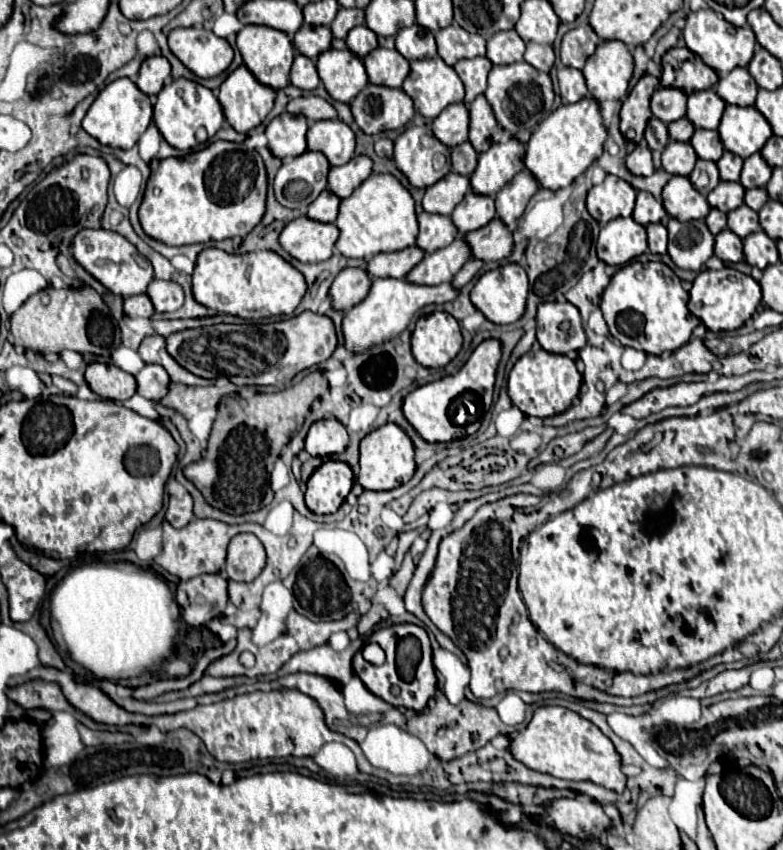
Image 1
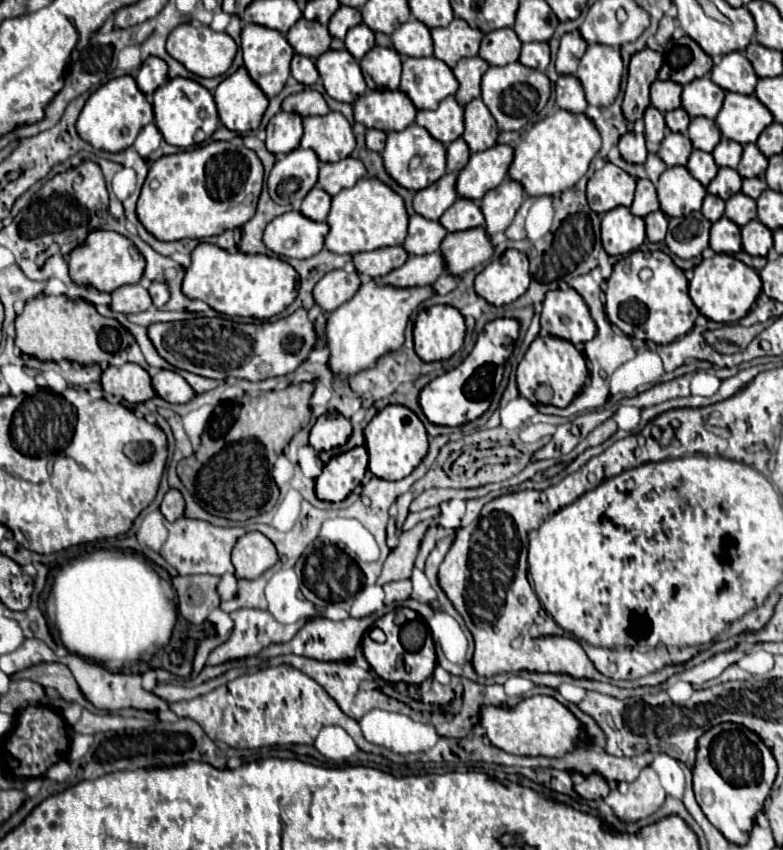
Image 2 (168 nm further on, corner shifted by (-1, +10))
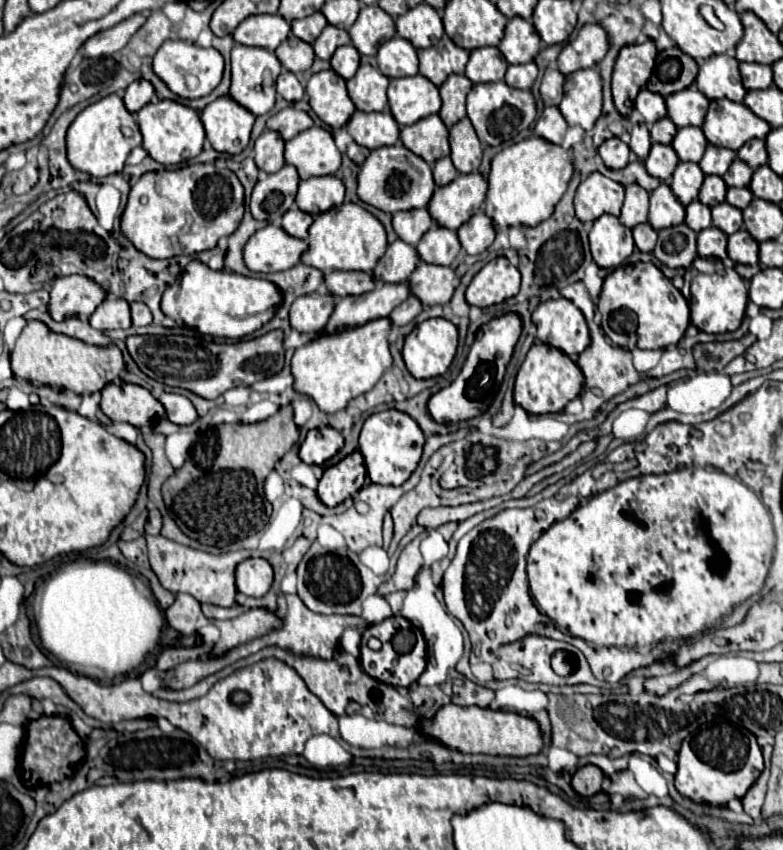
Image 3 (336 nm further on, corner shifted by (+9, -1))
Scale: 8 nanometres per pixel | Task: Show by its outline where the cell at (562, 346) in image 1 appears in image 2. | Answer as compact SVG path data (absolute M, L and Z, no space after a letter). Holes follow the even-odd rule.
M575 289L549 291L543 301L541 327L555 337L567 339L575 345L587 343L595 337L595 321L589 315L589 307Z

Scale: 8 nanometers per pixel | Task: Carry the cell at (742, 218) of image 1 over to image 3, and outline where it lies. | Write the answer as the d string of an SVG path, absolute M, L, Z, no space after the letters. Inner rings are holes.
M723 202L719 206L711 208L713 212L713 226L717 226L719 230L723 230L725 234L733 234L743 226L743 218L741 218L741 210Z

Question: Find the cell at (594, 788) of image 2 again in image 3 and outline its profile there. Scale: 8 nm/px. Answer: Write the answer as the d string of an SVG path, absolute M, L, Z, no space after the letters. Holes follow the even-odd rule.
M583 766L573 774L571 786L581 796L595 796L597 792L601 792L603 778L605 776L597 766Z

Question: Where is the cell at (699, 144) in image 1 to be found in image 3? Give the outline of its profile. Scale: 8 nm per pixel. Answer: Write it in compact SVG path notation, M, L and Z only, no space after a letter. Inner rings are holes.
M685 126L685 128L677 130L671 146L675 148L677 156L683 162L699 162L703 158L705 148L707 148L707 138L701 128Z

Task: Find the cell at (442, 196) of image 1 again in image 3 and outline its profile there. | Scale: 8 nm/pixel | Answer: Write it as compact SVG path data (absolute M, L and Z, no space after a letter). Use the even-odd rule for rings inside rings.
M427 208L417 210L405 210L393 214L393 228L397 236L409 244L417 244L419 238L433 226L433 218Z

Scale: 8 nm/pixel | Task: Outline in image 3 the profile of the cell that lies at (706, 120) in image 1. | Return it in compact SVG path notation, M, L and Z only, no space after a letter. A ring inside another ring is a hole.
M689 86L677 94L665 98L669 118L675 122L677 128L683 126L703 126L705 114L709 108L709 100L697 90L697 86Z

